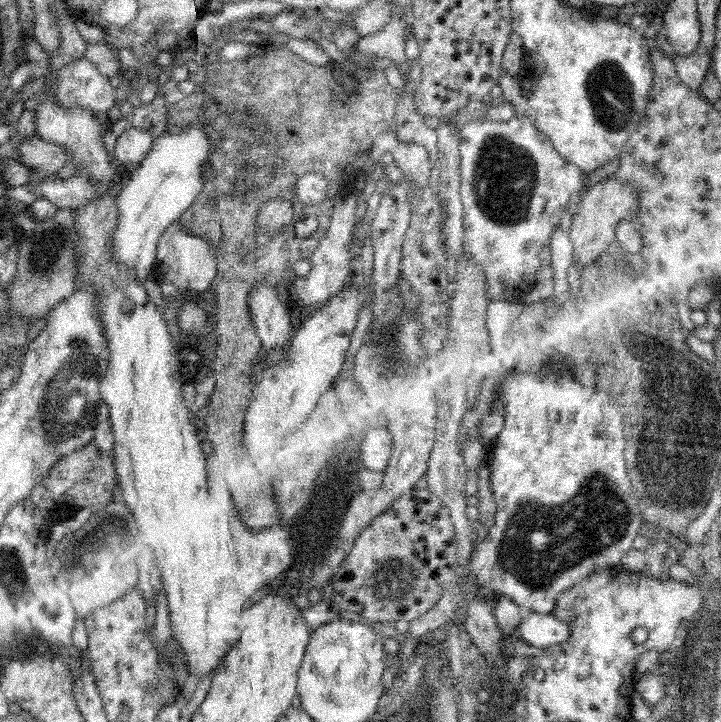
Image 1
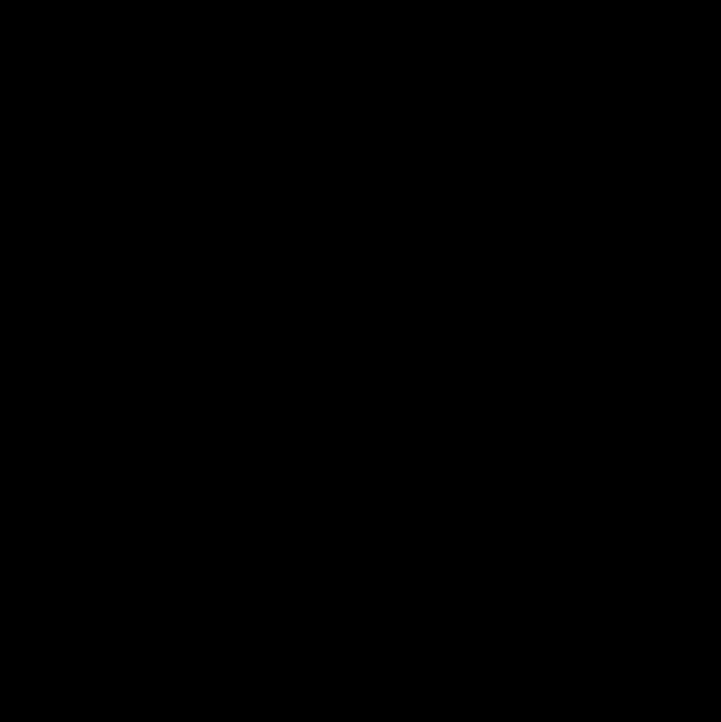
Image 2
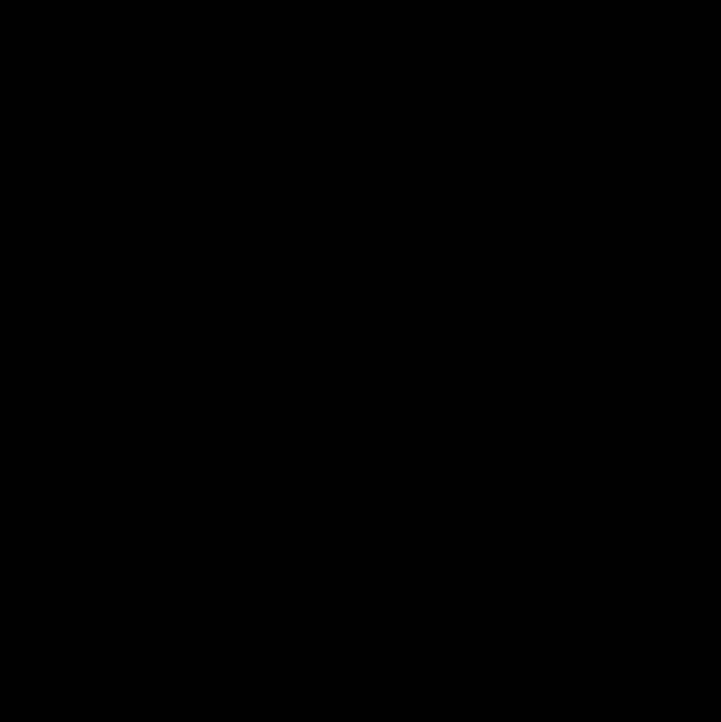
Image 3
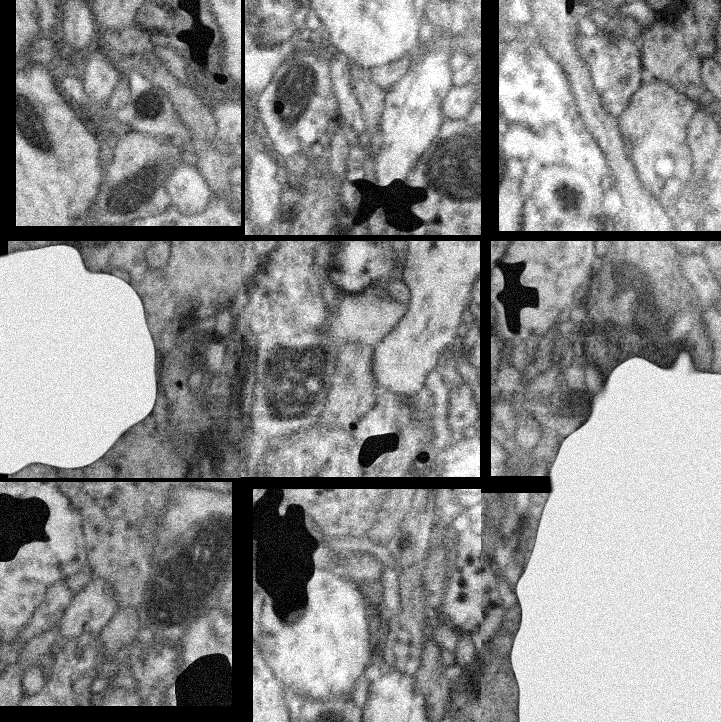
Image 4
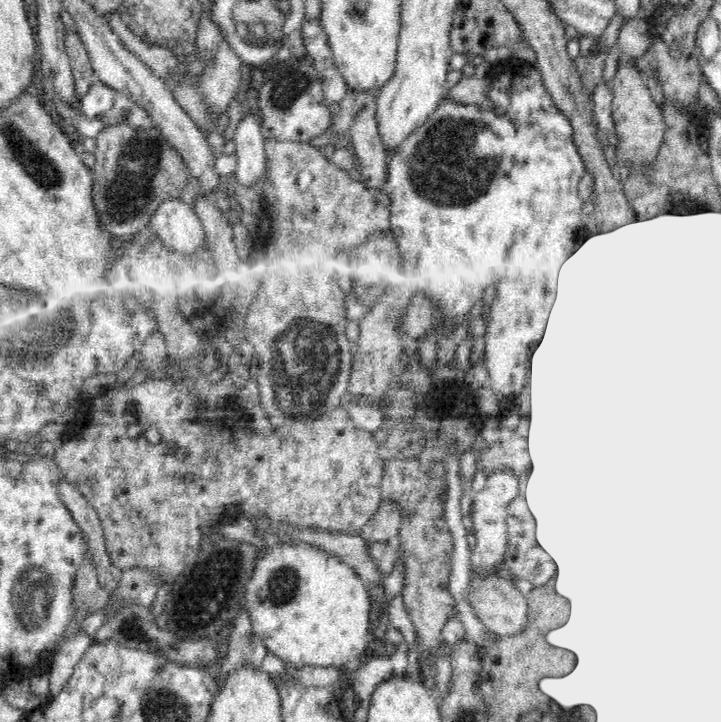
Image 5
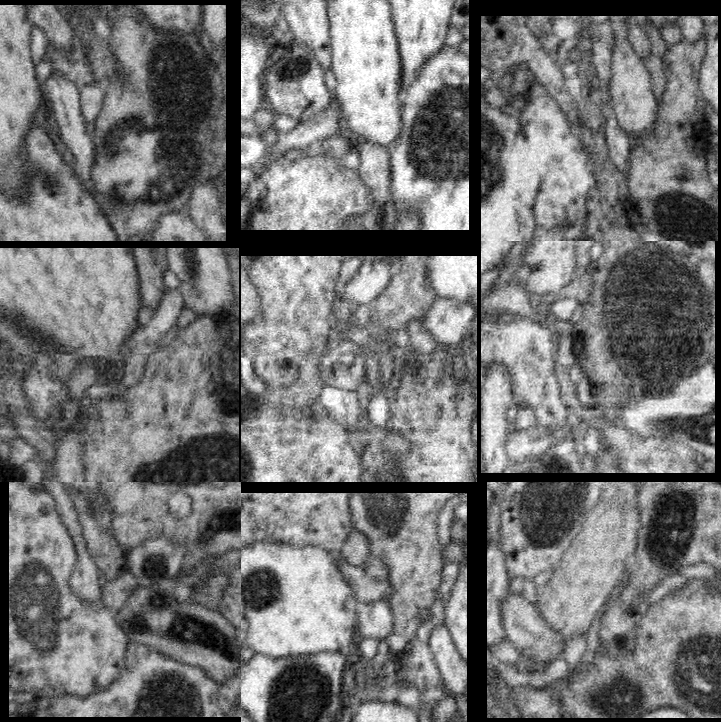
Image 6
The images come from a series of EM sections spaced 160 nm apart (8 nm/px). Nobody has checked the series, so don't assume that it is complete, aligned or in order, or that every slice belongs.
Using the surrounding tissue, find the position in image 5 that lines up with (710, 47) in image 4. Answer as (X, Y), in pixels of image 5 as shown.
(685, 58)

